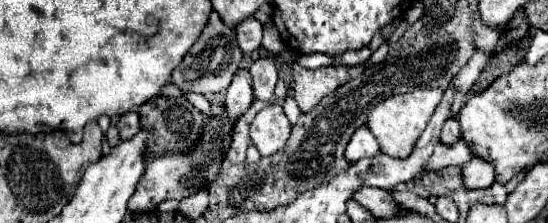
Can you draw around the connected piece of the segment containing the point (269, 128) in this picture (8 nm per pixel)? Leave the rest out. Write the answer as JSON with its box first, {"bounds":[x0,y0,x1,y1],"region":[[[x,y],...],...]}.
{"bounds":[251,102,289,156],"region":[[[279,102],[263,108],[251,122],[251,140],[261,156],[271,156],[285,146],[289,138],[289,120]]]}

